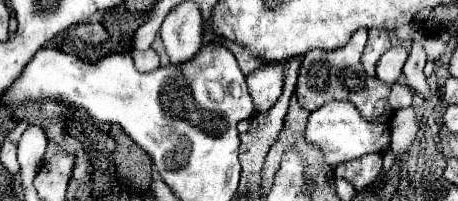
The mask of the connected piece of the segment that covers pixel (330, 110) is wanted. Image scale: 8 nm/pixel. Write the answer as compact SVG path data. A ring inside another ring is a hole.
M329 102L315 110L309 116L305 138L309 138L311 144L321 146L327 164L331 164L333 168L343 162L357 160L365 154L383 154L391 146L391 130L387 124L369 124L367 120L363 120L357 108L353 108L353 104L345 102Z

